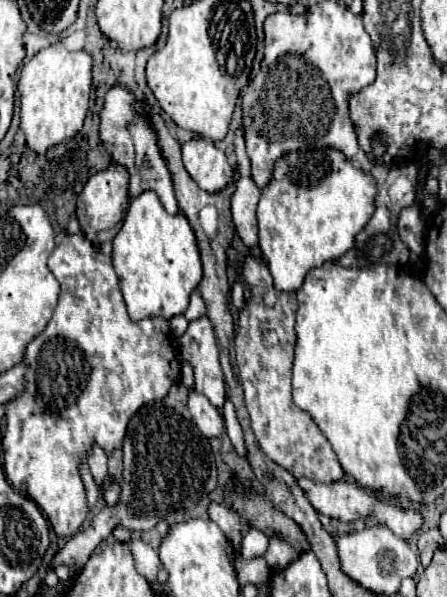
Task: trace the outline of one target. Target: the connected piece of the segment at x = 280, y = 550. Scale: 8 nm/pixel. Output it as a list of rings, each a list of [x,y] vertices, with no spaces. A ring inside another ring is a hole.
[[[270,538],[270,546],[264,554],[264,560],[268,562],[270,568],[284,568],[286,564],[290,564],[292,560],[298,558],[298,550],[294,550],[290,544],[278,540],[278,538]]]

